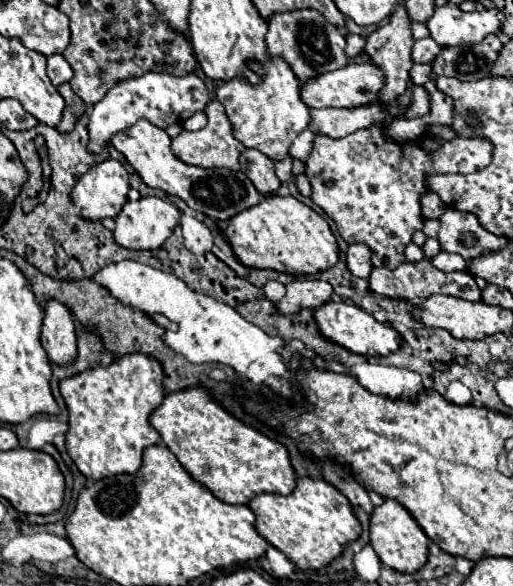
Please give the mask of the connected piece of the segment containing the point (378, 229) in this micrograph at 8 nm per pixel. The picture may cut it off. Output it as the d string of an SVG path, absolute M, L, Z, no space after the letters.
M430 125L430 131L440 135L446 143L436 153L428 155L420 143L394 143L382 133L382 127L356 131L342 139L330 139L316 135L314 149L306 161L306 177L312 185L310 199L324 209L324 213L336 223L340 237L346 243L364 243L372 249L372 265L394 269L404 261L404 247L412 241L412 233L424 227L420 213L420 197L426 193L428 173L474 173L482 171L492 161L492 145L486 139L462 139L452 133L450 127Z

